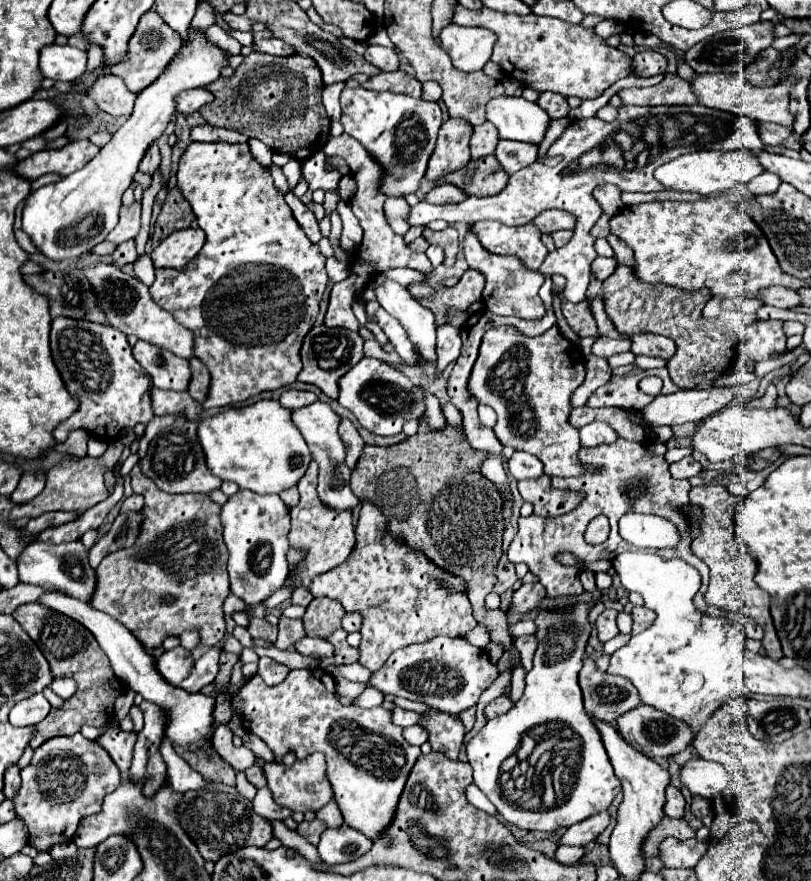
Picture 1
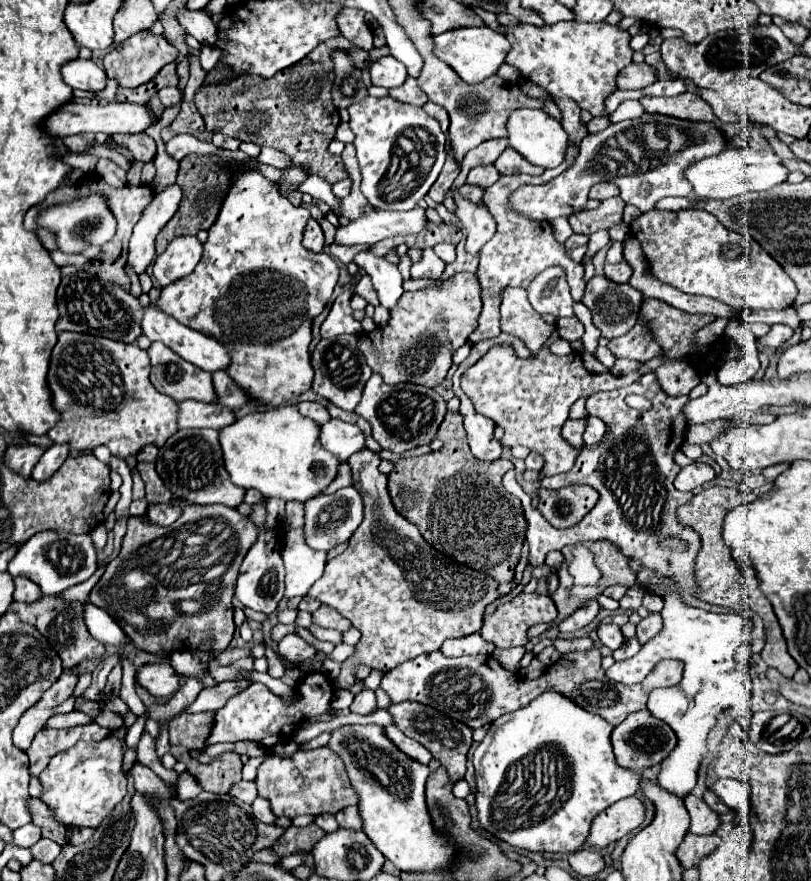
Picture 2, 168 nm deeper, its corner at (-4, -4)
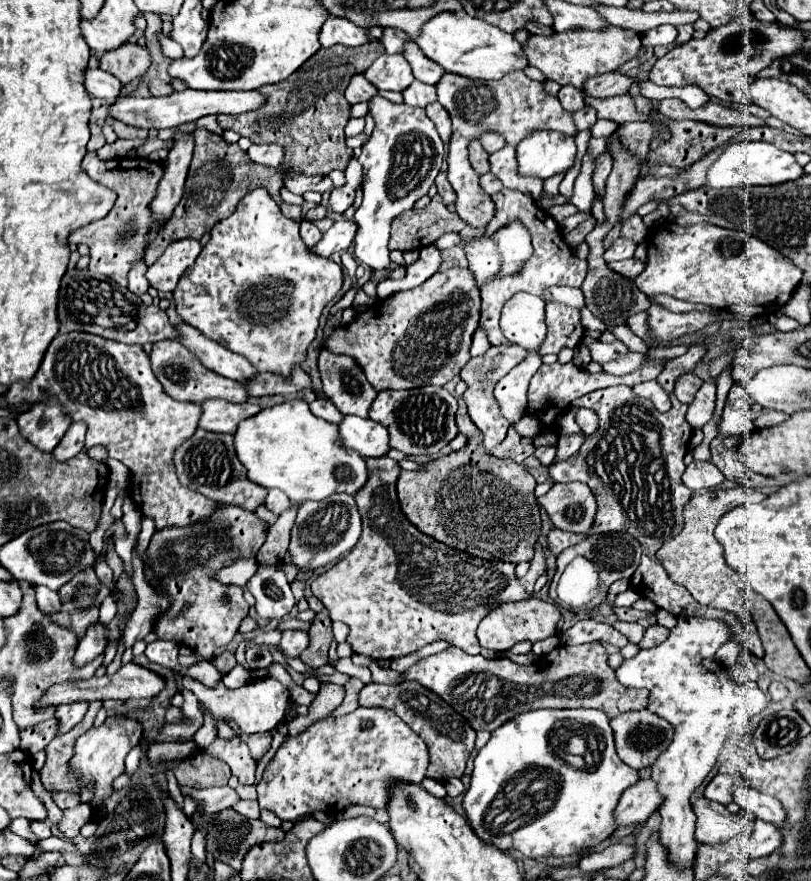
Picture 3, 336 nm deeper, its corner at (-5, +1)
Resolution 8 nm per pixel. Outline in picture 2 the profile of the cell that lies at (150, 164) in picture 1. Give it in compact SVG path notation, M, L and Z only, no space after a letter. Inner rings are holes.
M138 132L138 134L132 134L132 136L114 134L112 140L116 140L122 146L126 146L134 154L134 158L144 162L144 164L152 162L154 156L156 156L156 142L146 132Z

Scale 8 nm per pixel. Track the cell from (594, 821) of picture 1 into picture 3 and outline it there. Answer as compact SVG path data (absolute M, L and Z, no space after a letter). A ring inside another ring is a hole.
M639 779L639 783L625 789L617 805L617 811L615 811L617 825L623 827L623 825L645 823L647 817L659 807L659 803L663 803L663 795L659 795L655 781Z

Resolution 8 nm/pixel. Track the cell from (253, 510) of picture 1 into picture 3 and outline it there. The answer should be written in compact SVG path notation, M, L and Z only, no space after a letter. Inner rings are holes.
M259 565L247 589L257 599L255 609L259 617L265 619L283 619L297 605L285 573L277 565Z

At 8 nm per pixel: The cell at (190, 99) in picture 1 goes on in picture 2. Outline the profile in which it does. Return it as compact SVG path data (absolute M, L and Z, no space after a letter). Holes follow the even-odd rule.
M162 88L158 92L158 96L160 96L164 106L176 106L182 102L182 92L178 88Z

